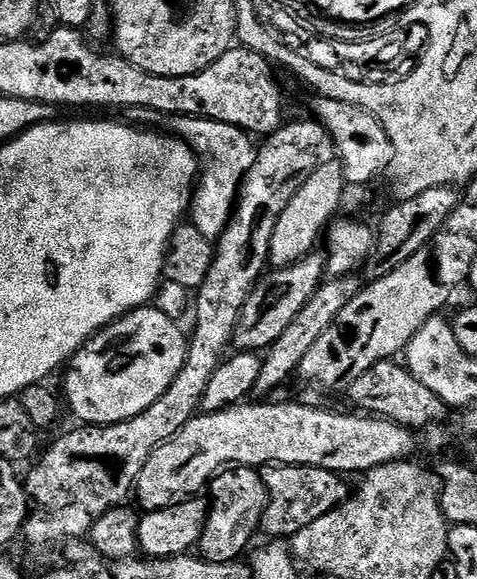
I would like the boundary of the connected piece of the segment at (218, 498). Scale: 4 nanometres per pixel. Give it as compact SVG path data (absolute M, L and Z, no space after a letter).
M227 465L208 484L208 510L204 533L197 550L201 558L210 563L232 563L243 558L246 546L259 534L262 514L270 499L268 489L262 480L262 471L256 467L235 467Z

